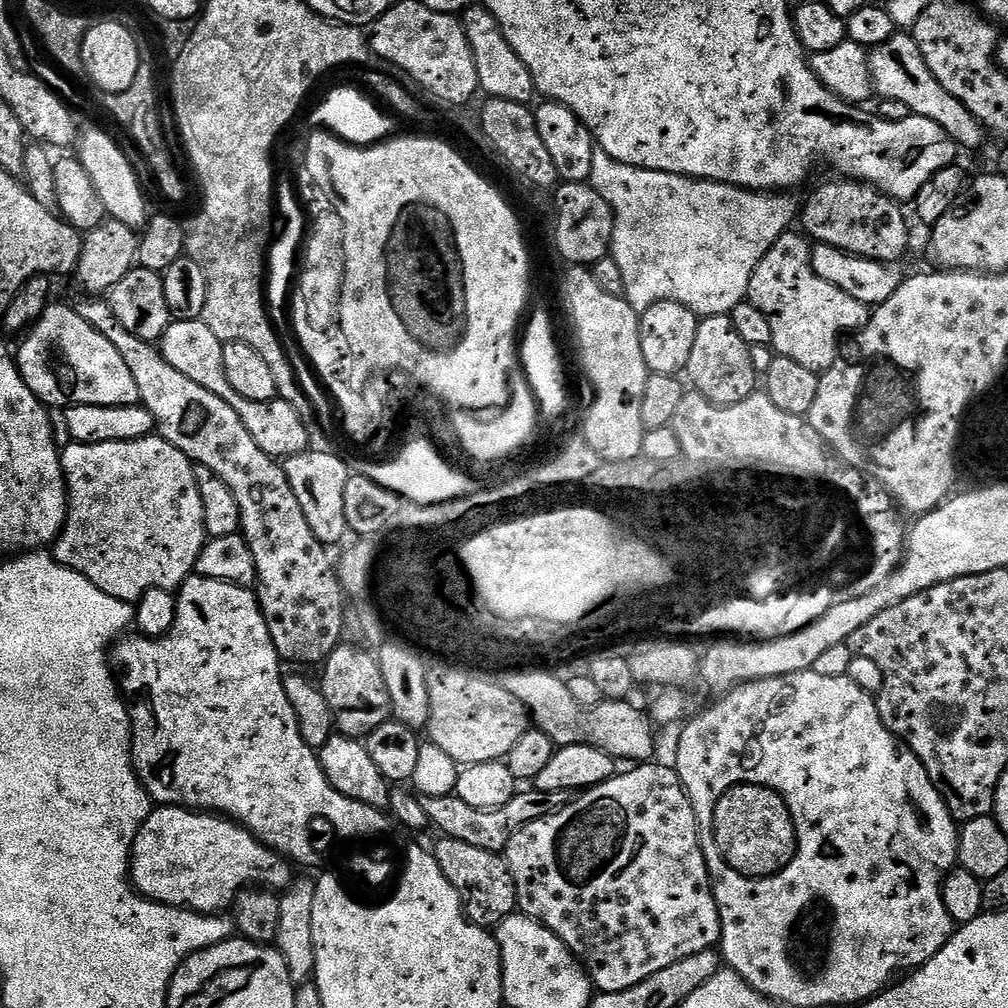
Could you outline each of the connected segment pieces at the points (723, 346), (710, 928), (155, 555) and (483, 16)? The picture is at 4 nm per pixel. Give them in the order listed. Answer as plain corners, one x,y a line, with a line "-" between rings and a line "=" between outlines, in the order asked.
706,316
701,319
698,335
694,338
694,350
690,350
686,380
711,404
742,402
742,398
757,391
758,374
750,363
750,348
742,342
738,330
734,330
731,316
=
637,763
629,767
632,768
629,772
621,771
599,784
597,788
589,788
579,793
567,806
558,809
554,814
522,826
510,838
502,853
514,878
517,909
523,915
534,918
542,926
546,926
572,951
573,956
587,972
588,979
592,981
592,987
597,993
630,990
630,986
638,986
638,982
650,978
650,974
658,974
658,970
666,970
666,966
674,966
674,962
682,962
682,958
690,958
690,954
715,949
720,942
720,915
708,878
708,867
704,861
702,846
698,842
694,806
684,787
680,785
680,775
677,774
675,767
668,765
667,768
664,764
656,763
=
159,434
122,442
98,442
97,444
68,442
68,445
63,445
60,453
60,465
64,471
64,485
68,488
68,517
63,530
50,548
51,555
57,564
72,568
78,574
82,574
90,582
94,582
94,586
98,586
98,590
102,590
102,594
110,594
110,598
118,598
130,605
135,605
136,601
142,598
142,594
146,594
146,590
157,588
175,593
183,584
184,579
193,575
198,554
204,549
206,537
202,502
198,498
198,486
194,478
194,465
186,454
182,454
182,450
178,450
173,444
166,442
=
473,2
462,13
462,23
466,42
470,44
470,54
474,56
474,66
478,66
480,92
493,100
531,105
532,96
537,95
534,78
530,78
530,70
526,70
522,58
518,58
518,54
514,54
514,49
510,47
510,42
506,42
506,36
502,34
494,14
490,14
490,10
483,3

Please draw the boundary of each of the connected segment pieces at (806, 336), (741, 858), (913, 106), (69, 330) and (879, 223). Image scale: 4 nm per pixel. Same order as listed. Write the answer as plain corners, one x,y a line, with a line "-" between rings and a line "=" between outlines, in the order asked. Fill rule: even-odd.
784,232
778,242
766,250
766,258
762,258
752,272
746,300
766,314
775,355
794,358
794,362
806,366
806,370
823,374
838,359
836,339
843,332
852,334
863,328
868,322
870,308
814,274
812,244
797,232
=
736,784
717,802
712,836
728,867
750,880
777,876
796,857
796,827
788,804
779,792
761,784
=
897,34
892,36
882,46
871,49
868,61
870,62
870,74
872,75
872,86
875,95
880,100
893,99
909,106
911,115
930,118
946,130
946,134
961,149
980,148
986,139
986,133
978,118
954,98
954,94
946,94
930,74
930,66
922,58
922,50
918,50
918,42
910,34
=
49,303
48,309
31,325
24,338
20,353
17,351
14,356
16,367
28,389
40,399
41,404
53,409
56,407
57,410
63,410
69,404
140,404
134,374
130,366
122,362
122,354
114,350
114,342
102,338
102,334
98,334
90,322
78,318
75,307
=
847,178
832,179
836,180
818,185
799,209
798,220
804,223
803,231
813,241
829,244
855,256
883,264
903,261
908,252
908,220
900,209
903,207
872,184

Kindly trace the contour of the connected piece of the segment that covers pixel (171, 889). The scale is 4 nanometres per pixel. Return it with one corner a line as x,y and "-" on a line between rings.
160,806
146,818
140,827
136,841
132,843
130,879
132,887
158,904
168,904
171,908
191,908
201,914
220,914
231,909
236,893
245,886
263,886
268,890
284,890
293,879
289,861
267,848
264,843
235,820
220,814
209,814
203,810
193,810
183,806

